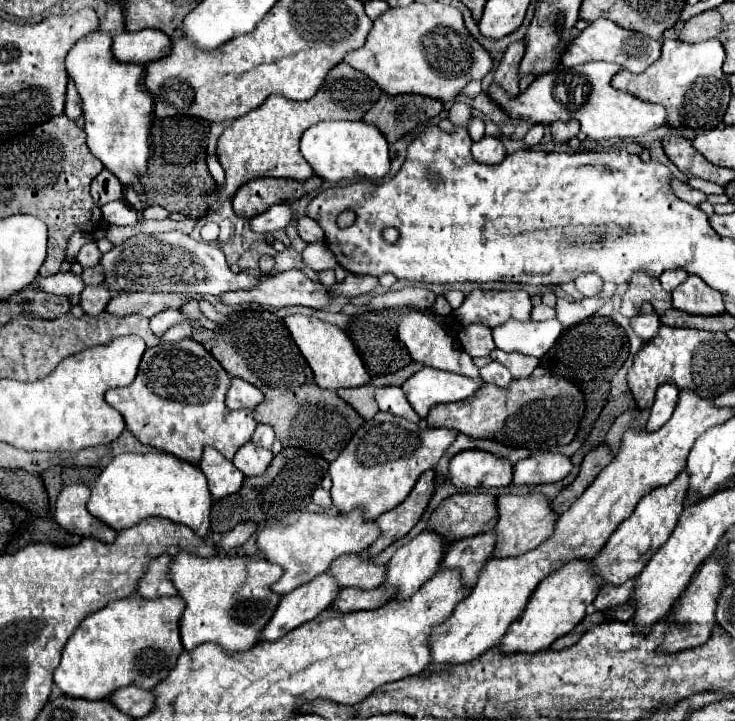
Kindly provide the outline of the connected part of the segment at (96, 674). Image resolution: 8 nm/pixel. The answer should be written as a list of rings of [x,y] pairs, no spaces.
[[[132,597],[132,599],[110,601],[104,609],[88,615],[74,631],[74,635],[68,639],[62,651],[62,663],[54,671],[54,683],[62,689],[64,695],[80,697],[80,699],[106,699],[114,689],[126,685],[152,689],[172,671],[178,655],[184,651],[180,641],[180,631],[178,631],[178,623],[184,609],[186,605],[182,597],[162,597],[162,599]]]

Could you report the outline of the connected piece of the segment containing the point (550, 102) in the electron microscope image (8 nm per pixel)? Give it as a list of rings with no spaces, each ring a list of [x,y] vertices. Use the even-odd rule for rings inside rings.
[[[590,61],[576,67],[556,65],[556,69],[538,75],[526,91],[516,97],[510,97],[500,85],[492,83],[486,95],[512,119],[524,119],[528,123],[544,123],[576,119],[582,125],[582,131],[588,139],[600,141],[610,137],[638,137],[656,127],[666,125],[666,109],[656,103],[642,101],[630,93],[618,91],[610,85],[610,79],[620,71],[616,63],[608,61]]]

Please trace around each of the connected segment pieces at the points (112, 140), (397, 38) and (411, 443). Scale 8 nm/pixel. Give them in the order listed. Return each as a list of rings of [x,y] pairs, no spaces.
[[[92,31],[70,49],[66,57],[66,71],[82,97],[88,149],[120,179],[122,185],[132,185],[134,177],[144,173],[150,157],[148,135],[154,103],[142,87],[144,65],[114,61],[112,35]]]
[[[440,1],[390,7],[374,21],[364,47],[350,51],[344,63],[368,75],[384,93],[416,93],[440,101],[456,99],[468,81],[482,79],[492,69],[492,57],[466,31],[462,13]]]
[[[378,411],[356,429],[344,451],[330,463],[334,505],[340,513],[362,509],[366,519],[376,519],[398,507],[410,495],[418,477],[438,465],[456,435],[454,429],[420,429],[402,417]]]

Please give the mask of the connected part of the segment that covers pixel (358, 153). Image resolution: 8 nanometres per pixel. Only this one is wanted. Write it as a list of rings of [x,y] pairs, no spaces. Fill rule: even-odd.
[[[322,121],[310,125],[300,139],[300,151],[318,177],[334,183],[360,177],[380,179],[390,171],[386,137],[378,127],[364,121]]]

